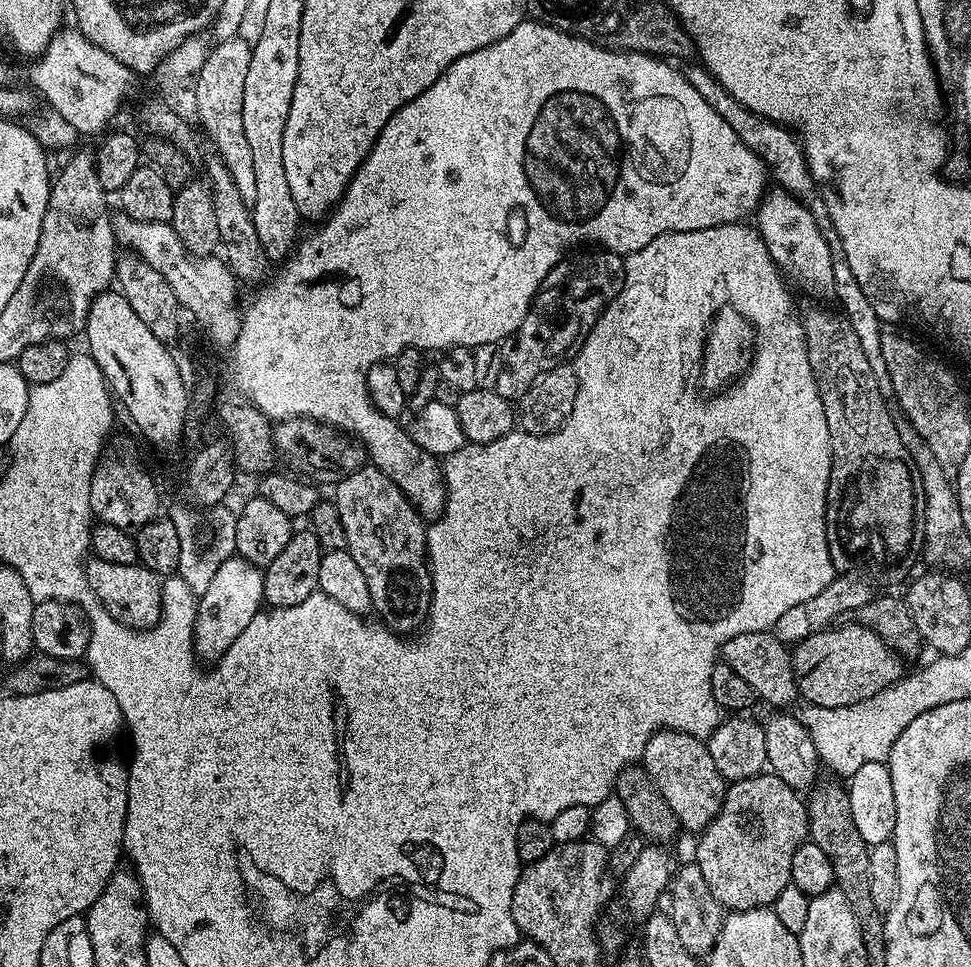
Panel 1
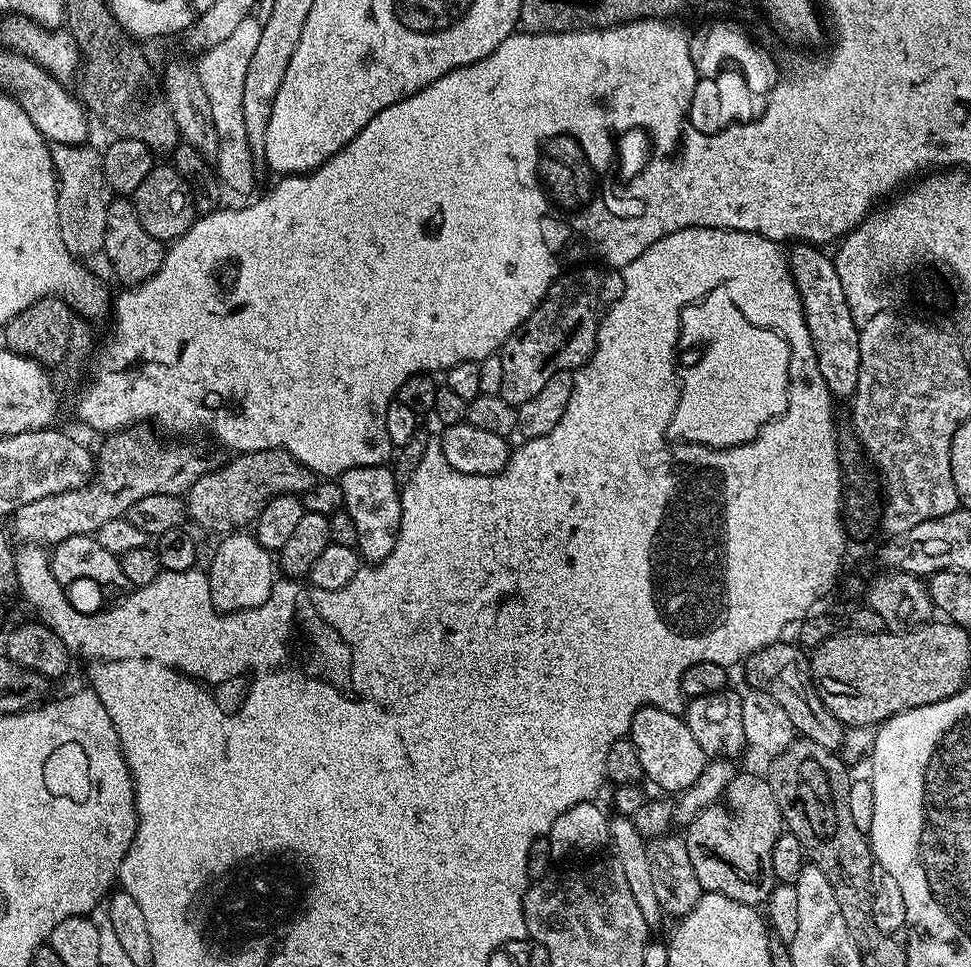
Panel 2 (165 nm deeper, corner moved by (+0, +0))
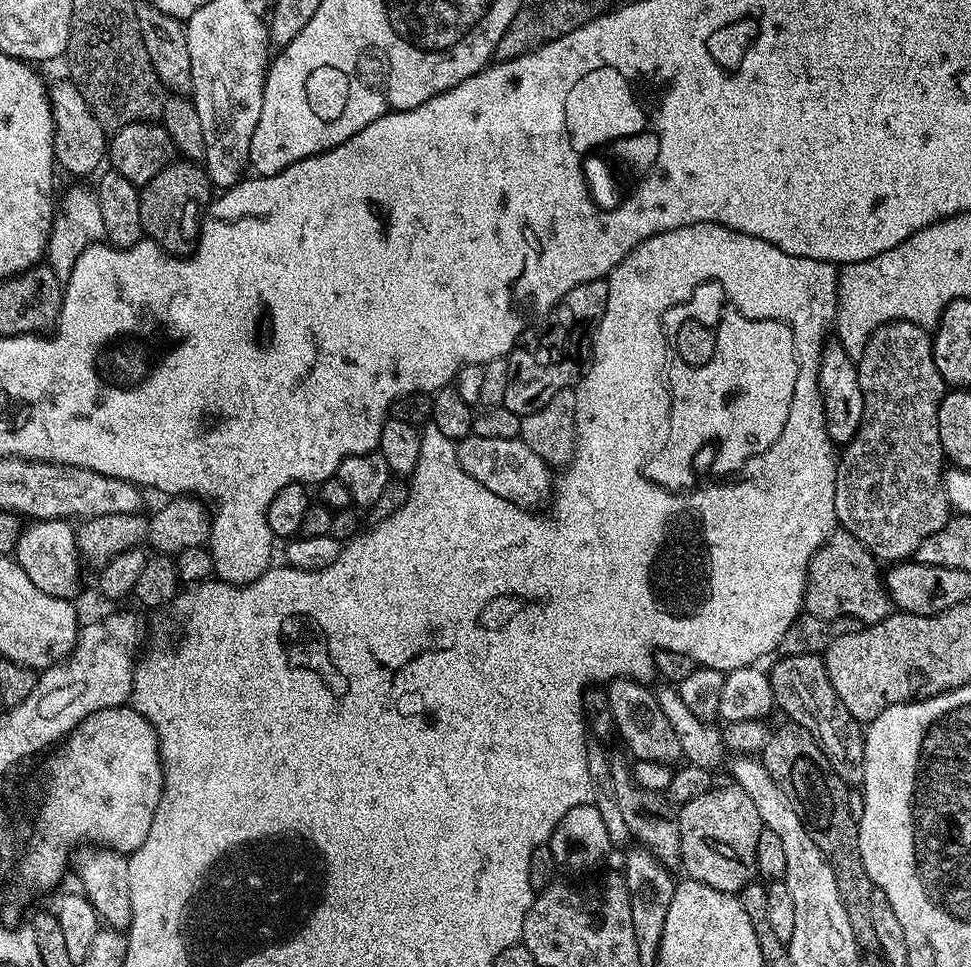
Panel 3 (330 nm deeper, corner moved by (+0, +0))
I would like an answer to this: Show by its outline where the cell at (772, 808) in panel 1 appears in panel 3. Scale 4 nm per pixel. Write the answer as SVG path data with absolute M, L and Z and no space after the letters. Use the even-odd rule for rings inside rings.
M735 782L729 788L713 787L711 792L698 794L690 802L679 805L680 821L680 863L683 871L699 884L710 886L719 892L739 894L745 886L757 879L756 851L758 850L758 834L762 834L764 823L758 818L758 806L754 806L754 798L746 794Z

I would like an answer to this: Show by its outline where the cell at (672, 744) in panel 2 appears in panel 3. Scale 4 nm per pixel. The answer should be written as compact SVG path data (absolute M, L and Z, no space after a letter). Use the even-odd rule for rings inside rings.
M617 678L607 685L606 691L606 706L612 712L619 739L624 739L625 746L633 752L636 760L675 765L676 759L681 759L678 734L674 734L674 726L670 726L666 714L662 714L662 706L658 706L658 698L651 687L648 689L635 680Z

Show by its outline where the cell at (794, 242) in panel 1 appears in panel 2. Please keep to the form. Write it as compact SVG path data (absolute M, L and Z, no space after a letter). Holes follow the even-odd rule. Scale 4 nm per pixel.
M796 242L787 249L788 273L796 284L800 295L800 305L810 330L812 345L818 358L818 370L833 397L850 398L858 386L858 366L860 365L860 328L850 314L846 304L846 294L842 294L842 282L838 282L836 266L831 255L817 245Z

